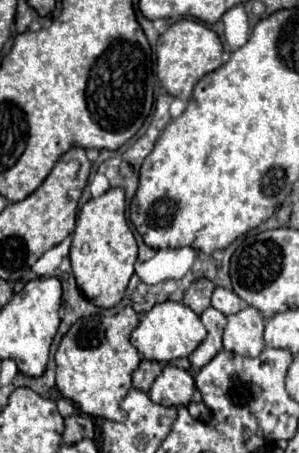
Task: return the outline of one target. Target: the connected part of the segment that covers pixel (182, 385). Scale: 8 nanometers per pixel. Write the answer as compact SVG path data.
M165 366L165 370L155 380L149 396L161 406L187 406L195 390L195 380L187 370Z

